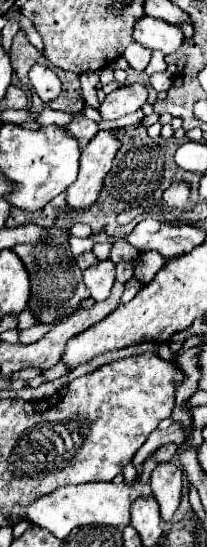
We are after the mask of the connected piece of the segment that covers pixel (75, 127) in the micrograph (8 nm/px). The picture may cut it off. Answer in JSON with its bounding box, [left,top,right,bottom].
[67,114,99,146]

